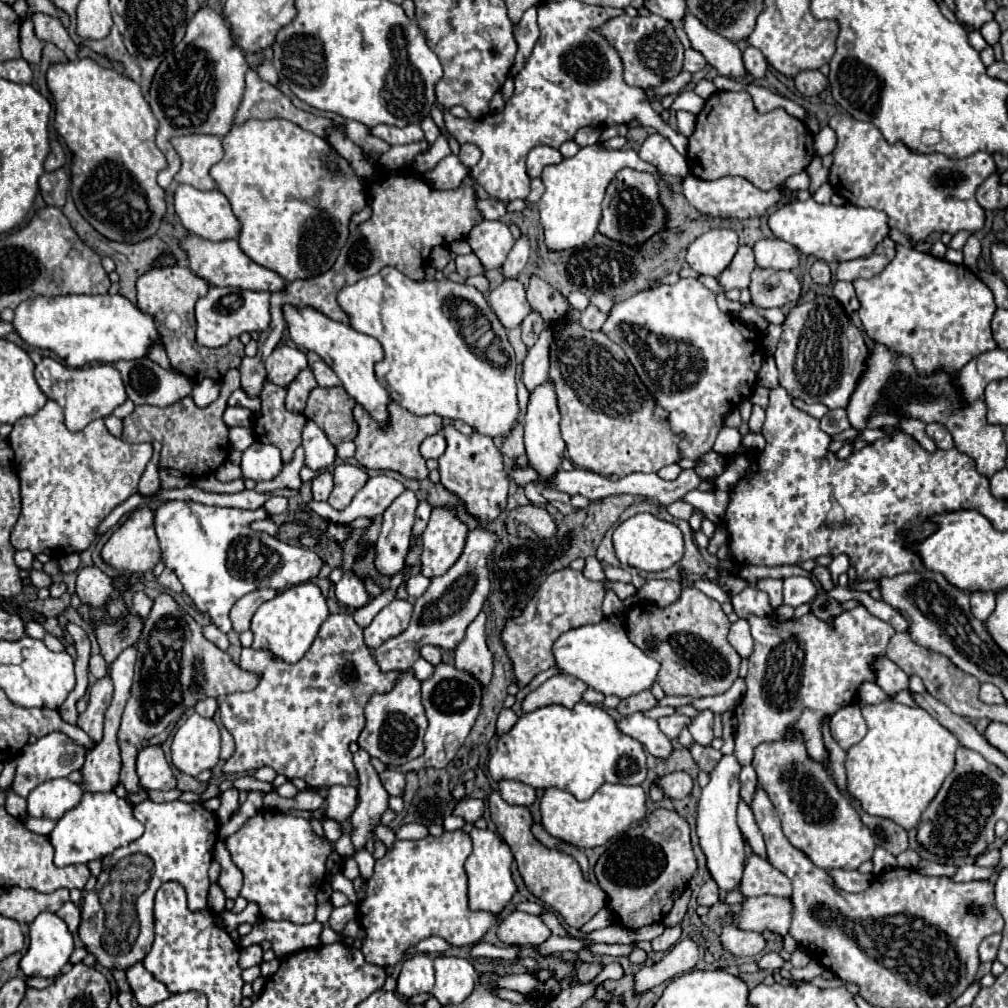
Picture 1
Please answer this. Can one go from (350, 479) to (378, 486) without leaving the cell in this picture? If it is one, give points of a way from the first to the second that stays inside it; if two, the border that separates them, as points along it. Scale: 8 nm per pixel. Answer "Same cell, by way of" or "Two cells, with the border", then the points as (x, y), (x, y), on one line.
Two cells, with the border (328, 501), (332, 508), (344, 510), (344, 508), (350, 505), (358, 490), (369, 479)

